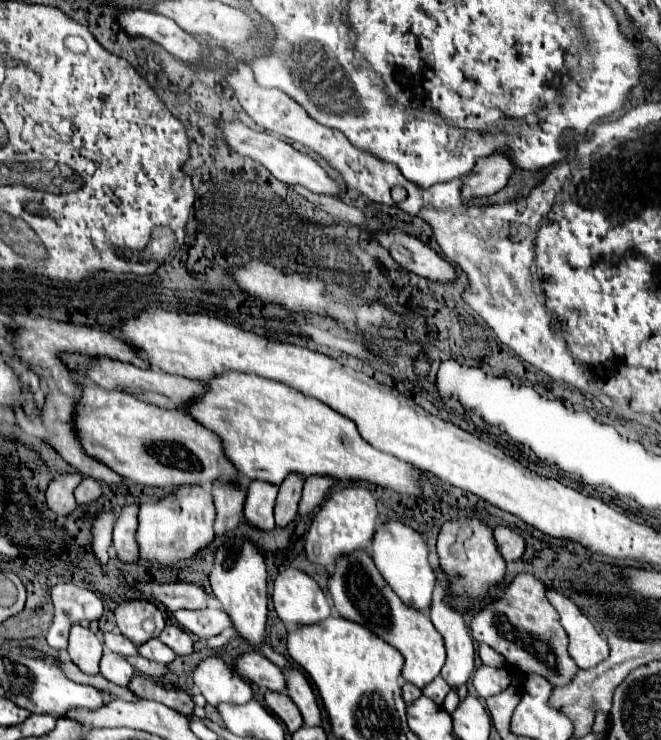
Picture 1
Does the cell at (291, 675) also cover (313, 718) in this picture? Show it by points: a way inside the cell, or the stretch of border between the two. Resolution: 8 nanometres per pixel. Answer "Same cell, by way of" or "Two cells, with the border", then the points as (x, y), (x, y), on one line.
Same cell, by way of (295, 695), (302, 706)

